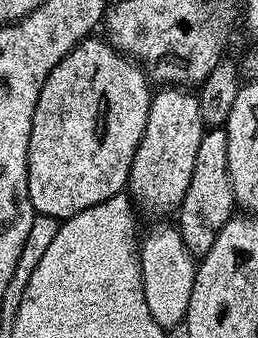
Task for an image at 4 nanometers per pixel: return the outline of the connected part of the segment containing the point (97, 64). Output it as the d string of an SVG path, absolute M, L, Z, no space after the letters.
M86 38L81 43L76 44L69 53L47 74L47 82L43 82L43 90L39 90L39 102L35 106L35 118L31 122L31 142L29 143L29 173L27 174L27 186L29 187L29 197L33 203L34 213L41 213L53 216L58 222L69 220L75 214L83 210L91 210L91 206L99 206L99 202L107 202L107 198L120 196L126 191L129 182L129 171L131 162L135 158L135 150L143 138L143 130L147 126L149 117L149 102L151 99L151 87L149 80L145 77L146 69L136 60L130 60L117 51L108 39L93 40Z

